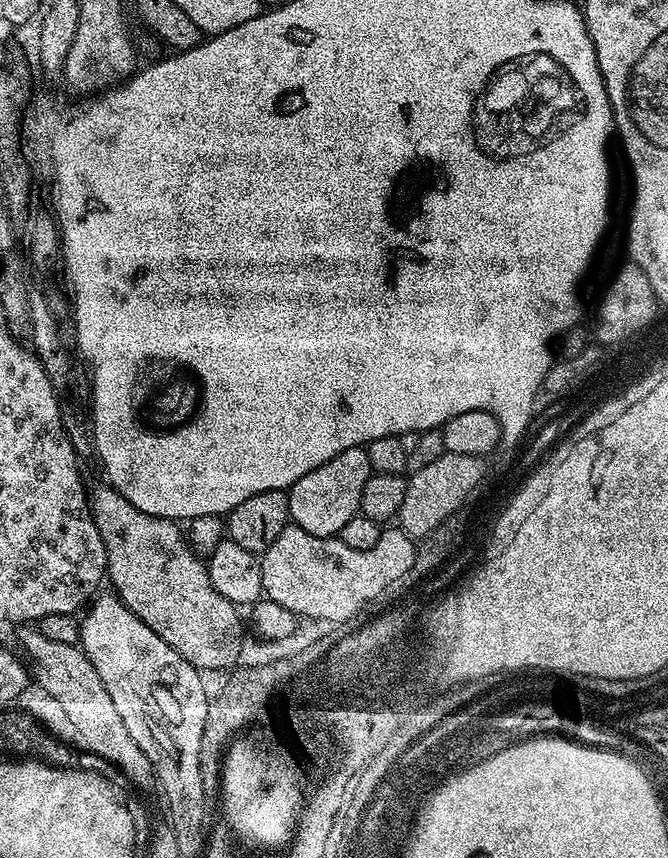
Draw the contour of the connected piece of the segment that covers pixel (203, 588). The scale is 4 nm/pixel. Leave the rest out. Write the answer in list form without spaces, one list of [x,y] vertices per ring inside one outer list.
[[[107,482],[91,485],[88,497],[88,509],[92,512],[94,526],[98,526],[98,534],[102,534],[102,542],[106,546],[106,562],[108,570],[106,573],[107,583],[112,583],[111,591],[120,597],[123,604],[166,646],[174,649],[186,662],[190,662],[198,670],[218,671],[228,669],[233,662],[232,656],[236,654],[236,644],[240,644],[242,636],[246,633],[245,626],[240,625],[241,609],[232,604],[215,589],[208,574],[207,563],[196,552],[186,539],[185,533],[180,533],[181,525],[175,520],[158,518],[154,514],[146,514],[138,510],[117,488],[113,488]]]

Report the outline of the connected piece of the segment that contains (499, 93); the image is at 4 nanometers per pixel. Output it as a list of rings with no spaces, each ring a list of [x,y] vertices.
[[[544,56],[520,60],[520,64],[512,64],[512,68],[492,84],[488,100],[480,104],[480,140],[484,140],[484,144],[500,144],[508,128],[512,128],[512,132],[540,132],[540,128],[552,120],[552,112],[560,112],[564,104],[572,104],[572,92],[568,92],[568,80],[560,76],[560,66],[552,64],[550,59],[544,60]]]

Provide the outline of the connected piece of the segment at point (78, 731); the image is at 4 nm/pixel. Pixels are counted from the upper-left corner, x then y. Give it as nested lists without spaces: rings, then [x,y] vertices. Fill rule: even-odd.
[[[24,626],[17,632],[20,632],[16,636],[17,642],[20,643],[19,651],[26,657],[35,683],[40,684],[41,688],[58,702],[63,719],[68,720],[69,728],[85,749],[92,745],[88,734],[90,728],[86,726],[121,724],[122,717],[118,715],[118,710],[114,710],[114,701],[110,699],[110,694],[106,694],[102,678],[98,678],[98,670],[94,670],[83,648],[66,642],[50,642],[50,638],[46,638],[36,626]],[[82,716],[86,722],[84,728],[80,724]]]

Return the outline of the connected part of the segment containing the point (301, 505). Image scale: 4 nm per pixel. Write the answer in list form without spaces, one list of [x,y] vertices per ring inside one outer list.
[[[367,447],[342,450],[342,454],[330,458],[330,462],[318,466],[318,470],[310,470],[310,474],[298,478],[298,482],[287,489],[291,523],[306,530],[306,534],[339,537],[342,526],[358,515],[362,486],[366,486],[373,472]]]

